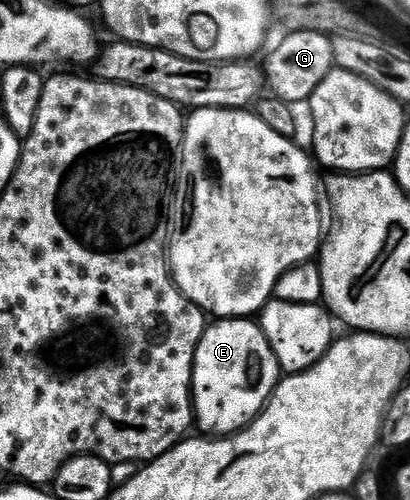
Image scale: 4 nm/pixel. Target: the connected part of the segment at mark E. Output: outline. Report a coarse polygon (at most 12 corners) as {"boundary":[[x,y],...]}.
{"boundary":[[251,318],[212,321],[191,381],[207,436],[245,429],[281,371]]}

